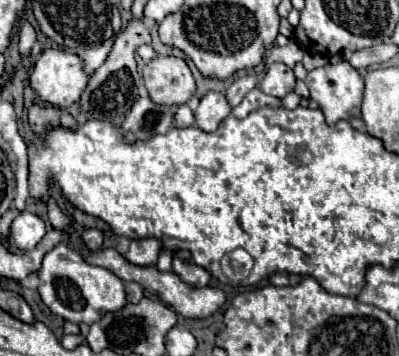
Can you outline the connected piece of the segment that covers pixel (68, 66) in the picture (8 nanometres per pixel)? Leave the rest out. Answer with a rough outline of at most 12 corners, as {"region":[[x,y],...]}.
{"region":[[46,49],[28,83],[36,103],[66,109],[88,83],[76,53]]}

